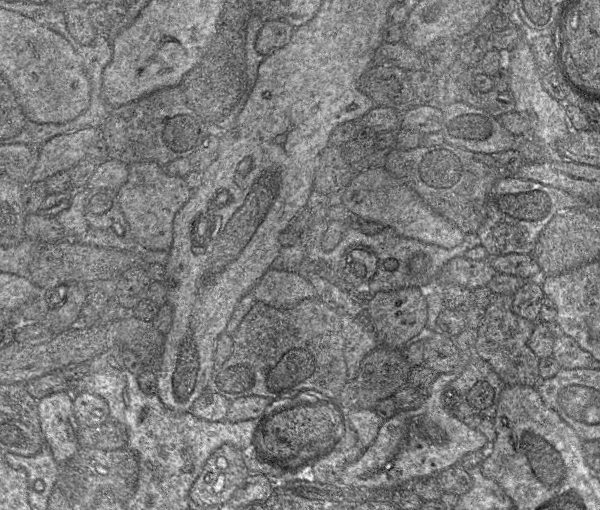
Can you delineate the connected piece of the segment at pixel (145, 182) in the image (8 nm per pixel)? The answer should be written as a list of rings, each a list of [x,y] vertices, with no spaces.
[[[155,161],[135,162],[128,165],[128,179],[117,191],[120,209],[129,226],[130,234],[140,250],[166,250],[173,242],[175,214],[189,200],[192,190],[184,178],[171,176]]]

